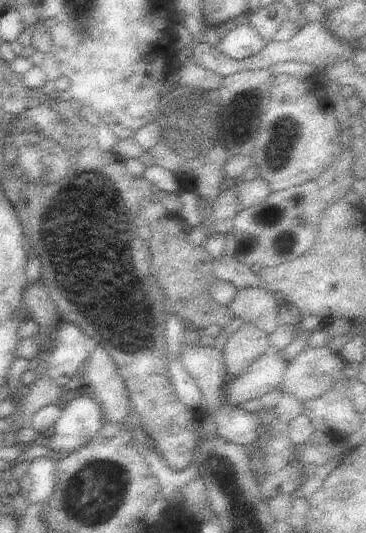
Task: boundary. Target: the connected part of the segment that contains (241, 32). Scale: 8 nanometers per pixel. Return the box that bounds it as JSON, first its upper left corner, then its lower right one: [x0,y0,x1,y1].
[218,23,266,60]

